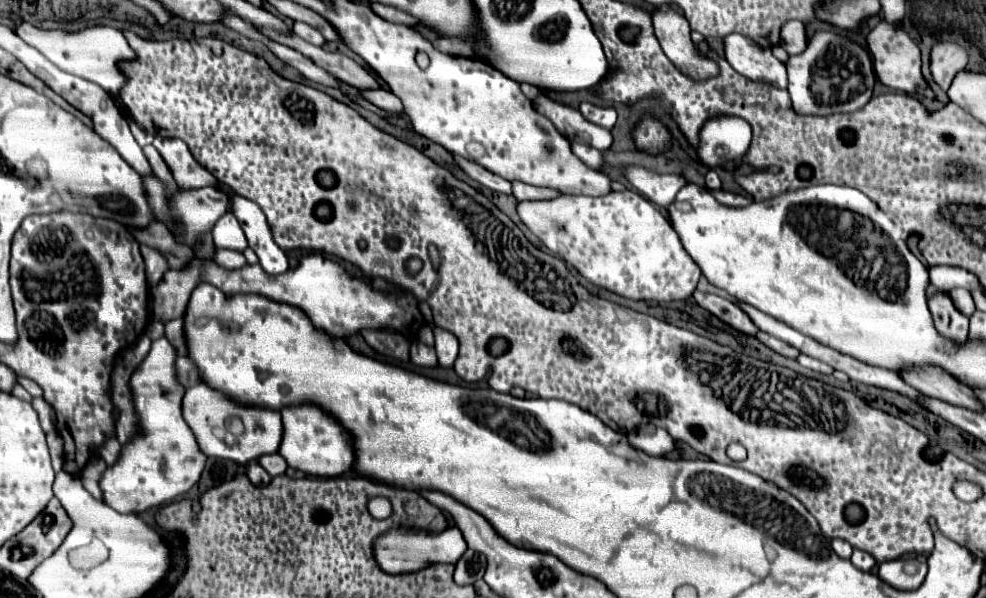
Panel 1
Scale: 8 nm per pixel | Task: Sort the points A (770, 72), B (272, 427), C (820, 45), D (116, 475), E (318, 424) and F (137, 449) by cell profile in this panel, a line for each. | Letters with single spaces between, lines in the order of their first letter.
A
B
C
D F
E

